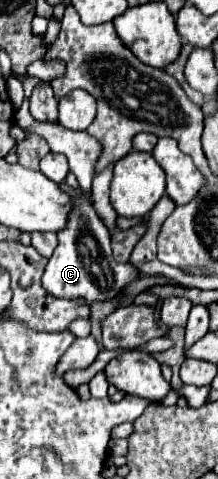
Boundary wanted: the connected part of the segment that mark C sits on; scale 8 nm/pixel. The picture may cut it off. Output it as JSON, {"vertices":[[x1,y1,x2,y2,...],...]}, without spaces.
{"vertices":[[80,191,74,197,74,217,70,217,70,221,66,221,66,229,58,233,58,247,54,249,54,255,50,257,50,263,42,275,44,289,54,297,82,297,88,305,94,301,112,299,122,291,122,287,140,279,140,271,134,265,122,265,114,261,110,249,110,233,102,219,96,215,90,195,90,191]]}

